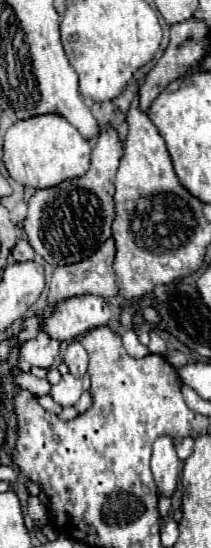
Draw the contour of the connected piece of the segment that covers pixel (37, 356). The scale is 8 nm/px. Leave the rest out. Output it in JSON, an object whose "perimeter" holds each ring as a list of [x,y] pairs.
{"perimeter":[[[41,332],[41,336],[37,336],[37,340],[29,340],[29,344],[21,346],[17,368],[21,372],[29,372],[33,366],[49,368],[53,364],[55,356],[59,354],[59,350],[61,350],[61,344],[57,344],[57,340],[49,340],[45,336],[45,332]]]}

